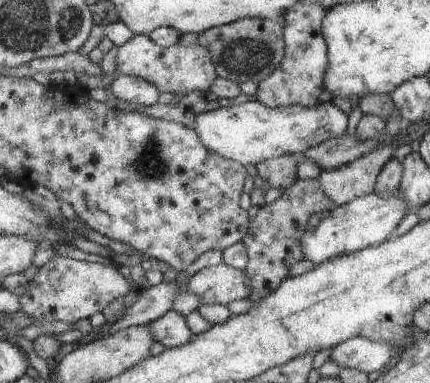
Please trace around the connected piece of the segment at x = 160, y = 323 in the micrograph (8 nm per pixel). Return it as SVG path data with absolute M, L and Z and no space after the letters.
M174 310L169 311L162 319L148 324L157 342L166 349L186 345L194 335L186 325L185 317Z

